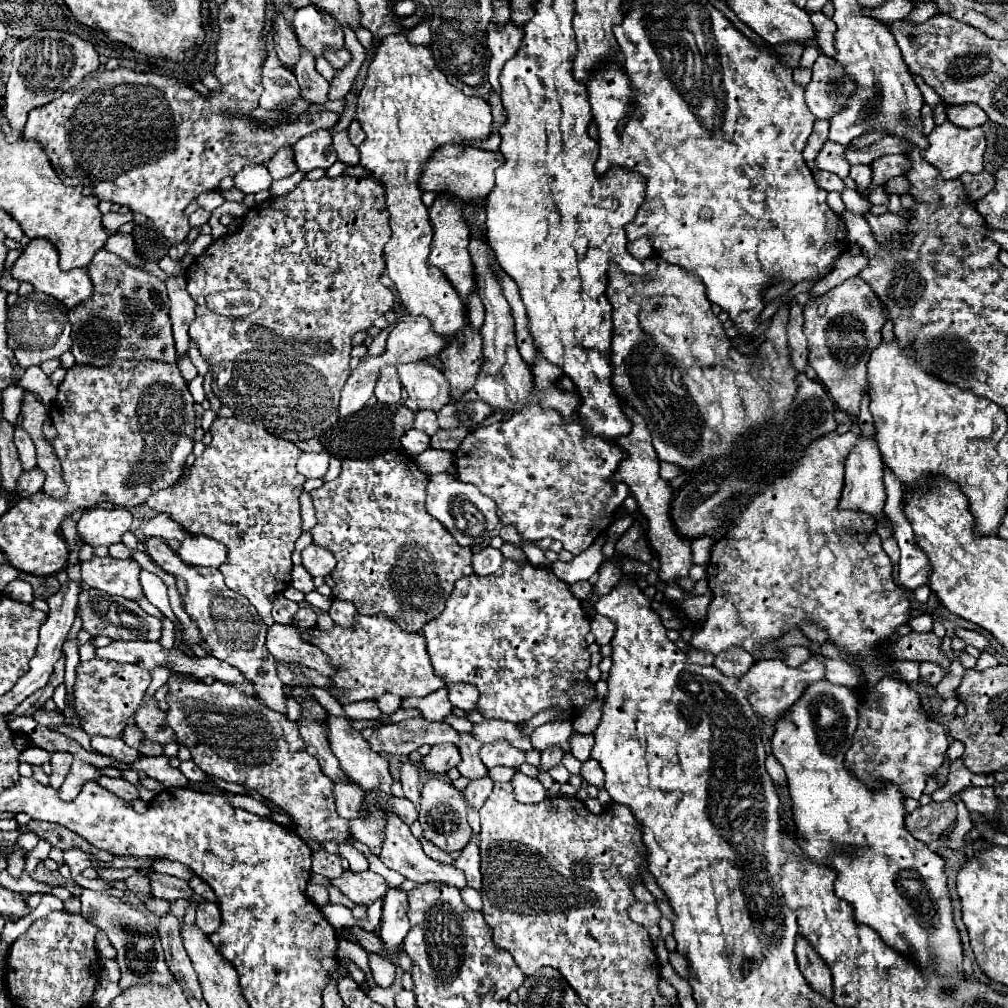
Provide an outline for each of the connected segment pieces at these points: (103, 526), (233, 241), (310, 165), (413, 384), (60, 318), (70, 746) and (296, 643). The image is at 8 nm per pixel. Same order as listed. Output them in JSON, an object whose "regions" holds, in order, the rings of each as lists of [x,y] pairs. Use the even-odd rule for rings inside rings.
{"regions":[[[[91,509],[77,521],[81,539],[91,547],[109,547],[121,541],[121,535],[131,527],[131,513],[127,509]]],[[[321,177],[317,181],[303,179],[291,193],[281,195],[281,197],[269,197],[267,201],[255,205],[249,209],[249,213],[243,217],[243,223],[237,231],[237,235],[225,235],[217,241],[213,241],[201,257],[197,257],[189,269],[187,269],[187,291],[191,299],[195,299],[197,309],[195,309],[195,319],[189,327],[189,335],[195,341],[201,357],[207,361],[209,371],[213,373],[213,393],[219,397],[221,405],[227,405],[235,411],[235,417],[247,423],[255,423],[265,427],[271,435],[289,439],[289,441],[301,441],[301,439],[313,439],[321,435],[327,427],[335,425],[339,419],[339,391],[345,385],[345,379],[349,377],[349,353],[351,353],[351,337],[357,331],[365,331],[373,325],[377,317],[381,317],[385,311],[393,309],[393,299],[395,295],[379,283],[379,275],[385,269],[383,261],[383,247],[389,241],[389,223],[387,223],[387,211],[385,211],[385,199],[383,199],[383,187],[377,183],[373,177]],[[241,287],[255,289],[263,303],[261,307],[247,315],[247,317],[225,317],[219,313],[213,313],[207,309],[207,295],[221,293],[221,291],[237,291]]],[[[321,129],[301,137],[291,149],[299,171],[307,173],[313,169],[329,169],[337,161],[337,153],[331,143],[331,133]]],[[[427,361],[397,365],[401,385],[419,409],[439,411],[449,401],[449,383],[443,373]]],[[[31,293],[29,299],[13,305],[9,309],[7,345],[13,349],[17,361],[23,369],[27,369],[31,365],[41,365],[43,361],[55,359],[61,353],[69,351],[69,347],[71,347],[69,333],[71,333],[71,327],[69,327],[69,319],[67,319],[67,307],[49,295]]],[[[29,717],[27,721],[19,721],[15,719],[15,723],[9,723],[9,729],[13,733],[25,733],[31,737],[33,745],[39,747],[39,749],[45,749],[49,753],[55,753],[55,751],[63,751],[63,753],[71,753],[75,759],[79,761],[89,761],[89,765],[97,765],[99,769],[103,767],[113,767],[117,765],[117,761],[105,757],[105,755],[99,755],[95,751],[87,751],[83,749],[75,739],[59,733],[59,731],[53,731],[49,727],[43,727],[39,723],[33,721],[33,717]]],[[[279,623],[271,625],[267,631],[265,645],[277,661],[301,663],[305,667],[317,669],[325,677],[333,673],[333,667],[329,667],[329,659],[325,659],[325,655],[321,655],[317,647],[303,641],[299,631],[293,631],[293,627],[283,627]]]]}

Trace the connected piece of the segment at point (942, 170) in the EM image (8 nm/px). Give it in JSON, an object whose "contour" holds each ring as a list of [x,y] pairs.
{"contour":[[[949,121],[937,125],[929,135],[927,135],[929,147],[921,153],[927,163],[931,163],[943,179],[957,179],[963,173],[979,173],[983,171],[983,153],[985,153],[985,133],[981,127],[971,127],[963,129],[957,127]]]}

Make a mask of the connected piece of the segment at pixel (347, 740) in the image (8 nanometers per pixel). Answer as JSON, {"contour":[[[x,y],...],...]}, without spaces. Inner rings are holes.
{"contour":[[[329,715],[325,717],[325,725],[329,727],[327,731],[327,739],[329,739],[329,745],[331,745],[331,751],[333,755],[339,759],[341,763],[341,769],[347,773],[347,777],[363,791],[363,793],[369,793],[373,789],[379,789],[387,795],[391,795],[391,785],[393,785],[393,779],[389,775],[389,761],[383,759],[381,755],[369,751],[369,745],[367,741],[361,737],[359,731],[355,731],[349,721],[345,717],[335,717],[335,715]]]}

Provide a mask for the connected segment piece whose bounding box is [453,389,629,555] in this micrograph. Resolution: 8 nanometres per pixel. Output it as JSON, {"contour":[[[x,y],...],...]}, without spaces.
{"contour":[[[533,389],[529,405],[521,413],[469,433],[457,447],[453,463],[457,465],[459,481],[477,485],[497,503],[501,525],[513,525],[519,535],[529,541],[543,537],[561,541],[563,549],[579,555],[609,529],[617,507],[629,495],[629,489],[623,483],[613,483],[611,479],[623,457],[625,455],[617,445],[585,433],[579,421],[565,425],[563,419],[557,417],[557,411],[543,411],[537,391]]]}

